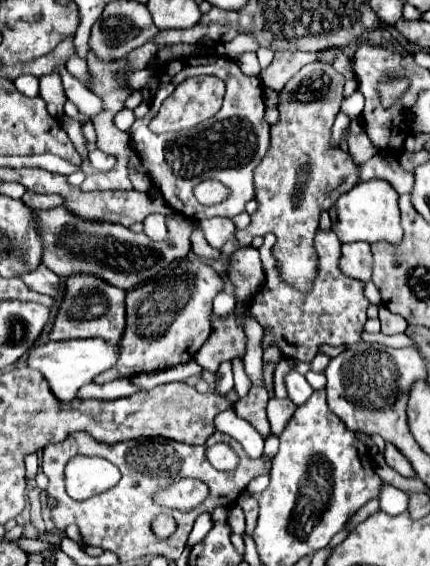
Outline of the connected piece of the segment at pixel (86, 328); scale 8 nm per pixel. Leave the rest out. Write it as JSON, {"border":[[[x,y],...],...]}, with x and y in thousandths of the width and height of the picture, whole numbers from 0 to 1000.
{"border":[[[170,486],[156,493],[156,518],[147,539],[133,553],[119,599],[156,602],[156,599],[198,599],[198,595],[235,595],[258,606],[277,606],[291,585],[291,514],[249,504],[235,493],[207,486]]]}

